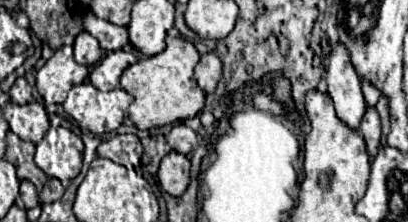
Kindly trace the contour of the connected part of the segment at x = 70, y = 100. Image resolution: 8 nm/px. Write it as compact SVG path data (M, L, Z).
M85 81L69 91L63 107L83 129L103 135L113 133L123 123L131 101L133 97L123 89L103 93Z

